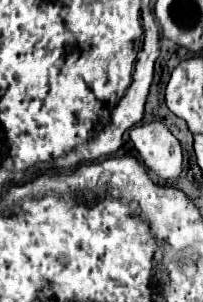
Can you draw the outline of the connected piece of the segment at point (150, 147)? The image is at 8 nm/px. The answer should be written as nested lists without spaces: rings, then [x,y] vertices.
[[[161,122],[141,124],[131,130],[131,142],[143,164],[165,184],[173,184],[183,172],[183,150],[179,140]]]

